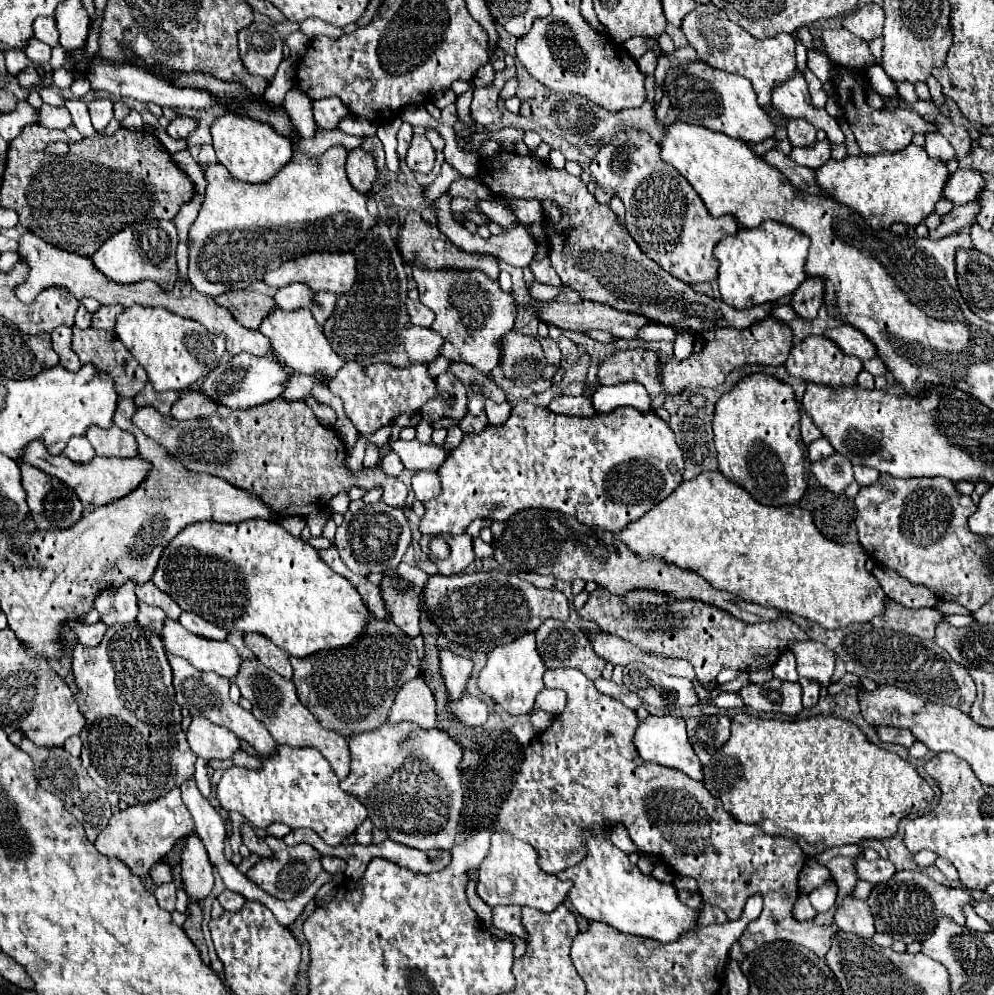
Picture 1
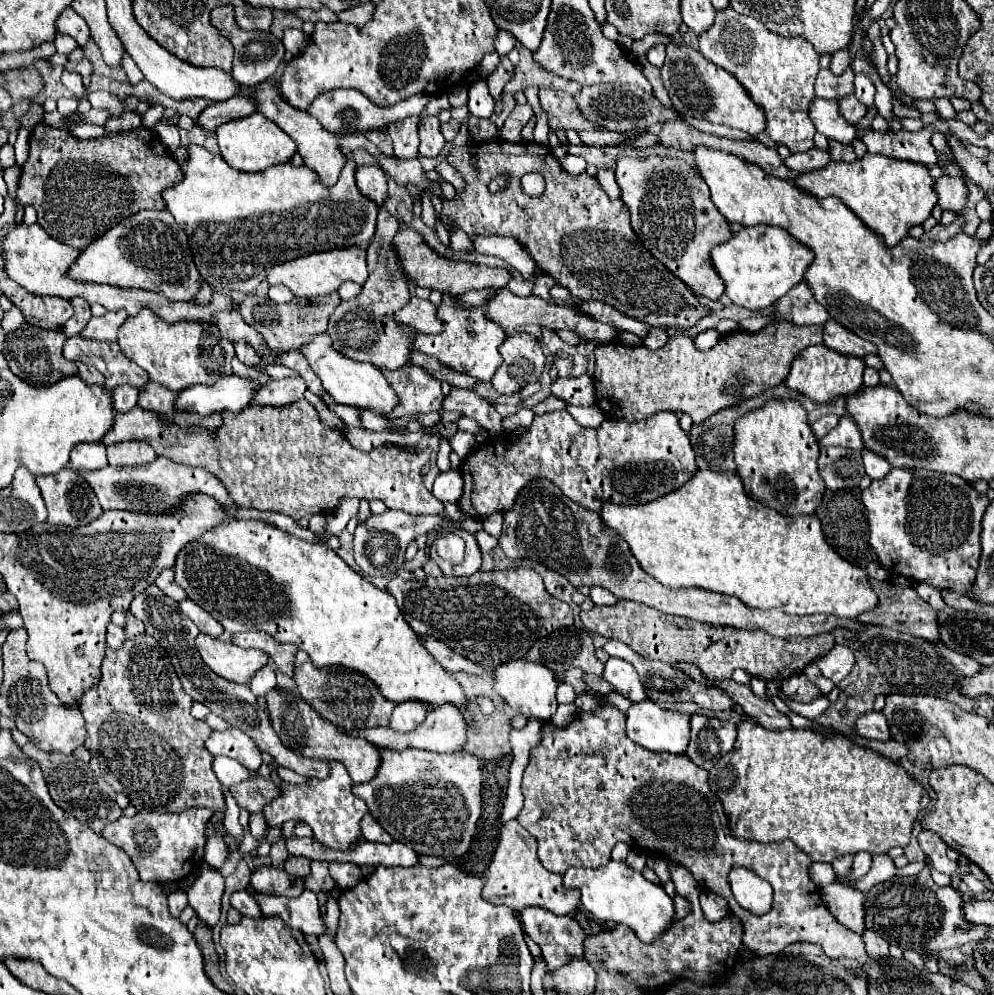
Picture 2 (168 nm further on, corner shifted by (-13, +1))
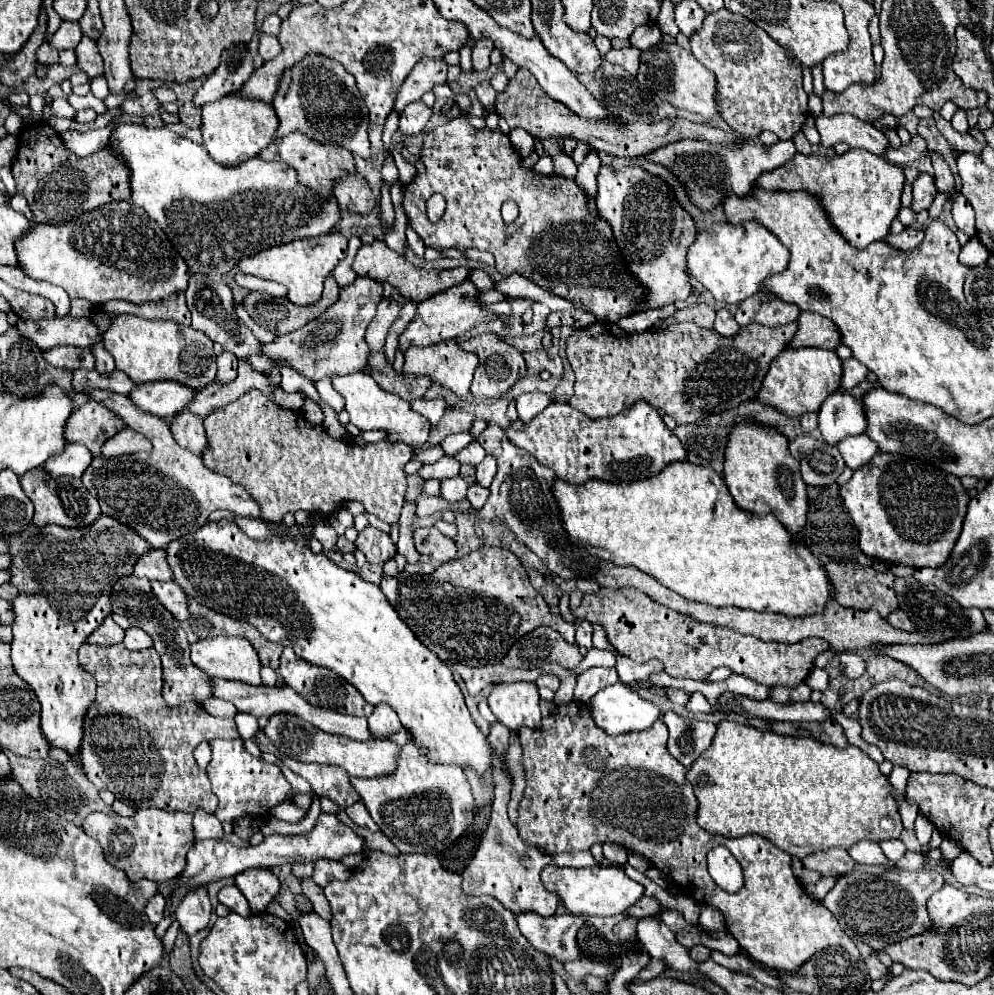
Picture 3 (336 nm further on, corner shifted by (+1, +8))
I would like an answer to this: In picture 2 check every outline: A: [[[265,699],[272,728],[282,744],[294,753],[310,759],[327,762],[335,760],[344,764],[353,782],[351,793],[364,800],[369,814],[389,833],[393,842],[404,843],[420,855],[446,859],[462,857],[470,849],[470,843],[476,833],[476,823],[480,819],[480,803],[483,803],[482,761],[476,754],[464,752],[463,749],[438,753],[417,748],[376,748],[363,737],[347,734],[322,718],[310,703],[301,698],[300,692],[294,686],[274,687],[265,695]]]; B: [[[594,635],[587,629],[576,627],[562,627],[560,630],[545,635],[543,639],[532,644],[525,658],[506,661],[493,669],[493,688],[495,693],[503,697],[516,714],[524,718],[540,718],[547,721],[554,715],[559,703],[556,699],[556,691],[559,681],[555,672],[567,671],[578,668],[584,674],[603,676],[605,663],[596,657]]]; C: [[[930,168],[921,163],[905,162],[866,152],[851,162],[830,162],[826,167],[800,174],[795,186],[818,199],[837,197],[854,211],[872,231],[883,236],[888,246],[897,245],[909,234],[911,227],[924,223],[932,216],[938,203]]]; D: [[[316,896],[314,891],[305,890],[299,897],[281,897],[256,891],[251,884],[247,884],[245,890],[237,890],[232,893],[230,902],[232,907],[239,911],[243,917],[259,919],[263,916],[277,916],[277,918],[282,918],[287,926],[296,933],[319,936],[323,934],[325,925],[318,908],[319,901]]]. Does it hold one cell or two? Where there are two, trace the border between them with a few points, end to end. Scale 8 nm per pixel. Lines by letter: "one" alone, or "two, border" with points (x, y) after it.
A: two, border (379, 748), (379, 764), (375, 774), (363, 782), (353, 784)
B: two, border (524, 658), (540, 662), (554, 672)
C: one
D: two, border (245, 890), (257, 902), (263, 915)

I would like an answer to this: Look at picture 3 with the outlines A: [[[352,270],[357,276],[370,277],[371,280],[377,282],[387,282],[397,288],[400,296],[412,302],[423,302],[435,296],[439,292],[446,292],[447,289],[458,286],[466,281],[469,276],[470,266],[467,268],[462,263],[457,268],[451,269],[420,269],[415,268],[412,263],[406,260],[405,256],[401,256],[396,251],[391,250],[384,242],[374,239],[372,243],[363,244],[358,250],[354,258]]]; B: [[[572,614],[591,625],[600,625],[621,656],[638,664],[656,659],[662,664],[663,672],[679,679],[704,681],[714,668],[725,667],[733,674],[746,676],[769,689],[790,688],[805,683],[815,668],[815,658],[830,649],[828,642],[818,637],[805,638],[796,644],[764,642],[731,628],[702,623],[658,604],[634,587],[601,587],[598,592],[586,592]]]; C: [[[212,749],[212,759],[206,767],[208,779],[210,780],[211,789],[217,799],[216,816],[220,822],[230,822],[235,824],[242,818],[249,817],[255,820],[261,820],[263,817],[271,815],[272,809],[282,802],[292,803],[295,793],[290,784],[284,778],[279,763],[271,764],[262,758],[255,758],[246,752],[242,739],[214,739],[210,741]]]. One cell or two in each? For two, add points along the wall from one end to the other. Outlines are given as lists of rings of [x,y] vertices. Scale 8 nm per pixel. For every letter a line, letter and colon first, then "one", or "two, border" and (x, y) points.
A: one
B: one
C: one

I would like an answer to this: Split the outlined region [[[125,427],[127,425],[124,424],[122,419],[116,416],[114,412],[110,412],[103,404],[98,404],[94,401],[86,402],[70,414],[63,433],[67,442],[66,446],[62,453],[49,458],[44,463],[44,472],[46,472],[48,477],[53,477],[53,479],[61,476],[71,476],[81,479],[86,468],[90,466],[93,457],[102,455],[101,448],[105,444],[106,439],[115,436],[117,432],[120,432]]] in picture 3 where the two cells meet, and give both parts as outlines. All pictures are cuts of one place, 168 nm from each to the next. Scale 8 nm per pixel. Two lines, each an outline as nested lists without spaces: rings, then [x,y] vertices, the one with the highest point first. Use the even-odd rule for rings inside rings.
[[[86,402],[70,414],[63,436],[66,442],[86,446],[93,457],[102,455],[102,445],[106,439],[127,427],[121,418],[110,412],[103,404]]]
[[[66,443],[62,453],[49,458],[44,463],[43,469],[48,477],[53,479],[61,476],[71,476],[81,479],[93,456],[90,450],[80,443]]]

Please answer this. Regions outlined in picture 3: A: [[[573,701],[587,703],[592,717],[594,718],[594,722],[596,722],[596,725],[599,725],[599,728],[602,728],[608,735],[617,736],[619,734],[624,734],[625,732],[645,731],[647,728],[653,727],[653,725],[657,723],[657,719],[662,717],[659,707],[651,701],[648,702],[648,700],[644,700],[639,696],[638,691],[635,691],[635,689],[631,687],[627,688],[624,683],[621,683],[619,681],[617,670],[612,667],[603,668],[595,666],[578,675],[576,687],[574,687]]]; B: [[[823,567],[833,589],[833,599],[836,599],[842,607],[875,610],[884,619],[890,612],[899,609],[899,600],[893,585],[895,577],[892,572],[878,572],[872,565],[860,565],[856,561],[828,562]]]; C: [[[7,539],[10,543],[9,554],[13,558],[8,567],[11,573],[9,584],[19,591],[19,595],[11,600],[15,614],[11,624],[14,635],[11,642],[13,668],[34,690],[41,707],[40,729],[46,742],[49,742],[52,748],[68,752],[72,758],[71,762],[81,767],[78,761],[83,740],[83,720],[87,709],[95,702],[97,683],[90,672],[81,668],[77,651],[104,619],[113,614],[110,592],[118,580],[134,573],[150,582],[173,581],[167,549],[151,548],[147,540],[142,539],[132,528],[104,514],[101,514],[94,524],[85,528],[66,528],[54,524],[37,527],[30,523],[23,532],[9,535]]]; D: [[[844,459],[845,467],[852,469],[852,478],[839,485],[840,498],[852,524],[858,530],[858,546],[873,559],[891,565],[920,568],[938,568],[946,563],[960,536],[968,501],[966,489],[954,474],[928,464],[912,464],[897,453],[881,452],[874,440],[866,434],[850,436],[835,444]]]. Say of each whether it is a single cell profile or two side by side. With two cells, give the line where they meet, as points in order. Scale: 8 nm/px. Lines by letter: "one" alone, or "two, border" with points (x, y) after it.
A: two, border (618, 681), (601, 688), (588, 703)
B: one
C: two, border (150, 547), (134, 562), (133, 572)
D: two, border (879, 451), (866, 462), (853, 471)

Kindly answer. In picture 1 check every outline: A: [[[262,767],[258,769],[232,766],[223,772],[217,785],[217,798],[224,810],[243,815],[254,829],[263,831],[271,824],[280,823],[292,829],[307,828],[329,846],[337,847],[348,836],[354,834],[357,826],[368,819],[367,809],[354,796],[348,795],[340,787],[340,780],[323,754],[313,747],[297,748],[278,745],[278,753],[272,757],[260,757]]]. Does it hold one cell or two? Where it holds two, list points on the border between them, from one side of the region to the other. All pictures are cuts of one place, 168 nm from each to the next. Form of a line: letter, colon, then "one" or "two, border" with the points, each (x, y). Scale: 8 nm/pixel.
A: one

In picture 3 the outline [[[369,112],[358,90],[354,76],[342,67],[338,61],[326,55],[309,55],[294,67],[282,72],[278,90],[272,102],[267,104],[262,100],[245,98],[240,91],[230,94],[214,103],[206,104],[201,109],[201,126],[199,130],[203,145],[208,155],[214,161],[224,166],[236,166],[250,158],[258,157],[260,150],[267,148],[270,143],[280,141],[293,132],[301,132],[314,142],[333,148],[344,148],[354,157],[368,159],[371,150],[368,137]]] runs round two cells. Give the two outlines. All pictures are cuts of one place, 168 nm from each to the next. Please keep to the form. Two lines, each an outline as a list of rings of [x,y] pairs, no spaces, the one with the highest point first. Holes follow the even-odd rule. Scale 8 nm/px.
[[[309,55],[283,71],[271,104],[279,120],[274,142],[293,132],[301,132],[319,144],[344,148],[354,157],[369,158],[369,112],[366,104],[354,76],[329,56]]]
[[[240,91],[230,94],[201,109],[199,130],[203,145],[214,161],[224,166],[236,166],[250,158],[258,157],[260,150],[274,142],[279,120],[272,104],[262,100],[245,98]]]

